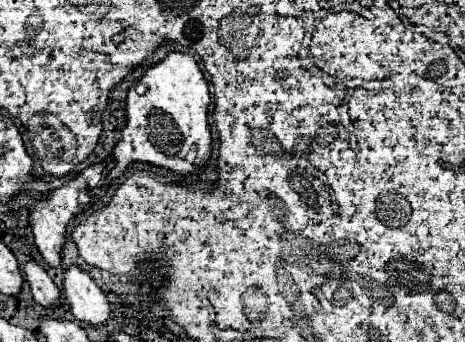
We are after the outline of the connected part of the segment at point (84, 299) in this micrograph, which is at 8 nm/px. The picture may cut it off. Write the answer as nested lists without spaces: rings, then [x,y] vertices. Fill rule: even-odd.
[[[68,265],[62,277],[62,293],[78,321],[102,325],[110,317],[110,303],[94,279],[80,267]]]

